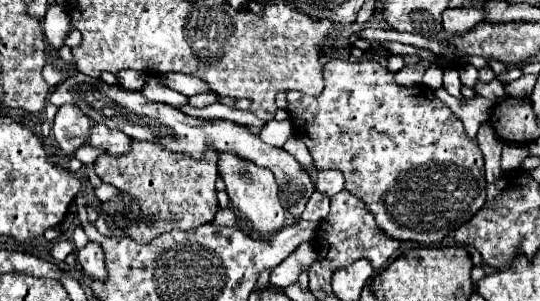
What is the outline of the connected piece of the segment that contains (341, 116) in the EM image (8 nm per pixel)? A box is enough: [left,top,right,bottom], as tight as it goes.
[288,59,486,245]

